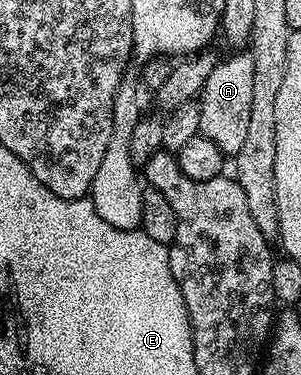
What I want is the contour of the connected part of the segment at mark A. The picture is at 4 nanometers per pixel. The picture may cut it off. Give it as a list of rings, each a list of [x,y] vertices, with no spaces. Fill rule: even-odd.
[[[232,52],[228,59],[217,61],[206,79],[199,99],[200,134],[212,140],[226,156],[235,156],[246,141],[250,125],[250,104],[254,104],[254,60],[251,53]]]

